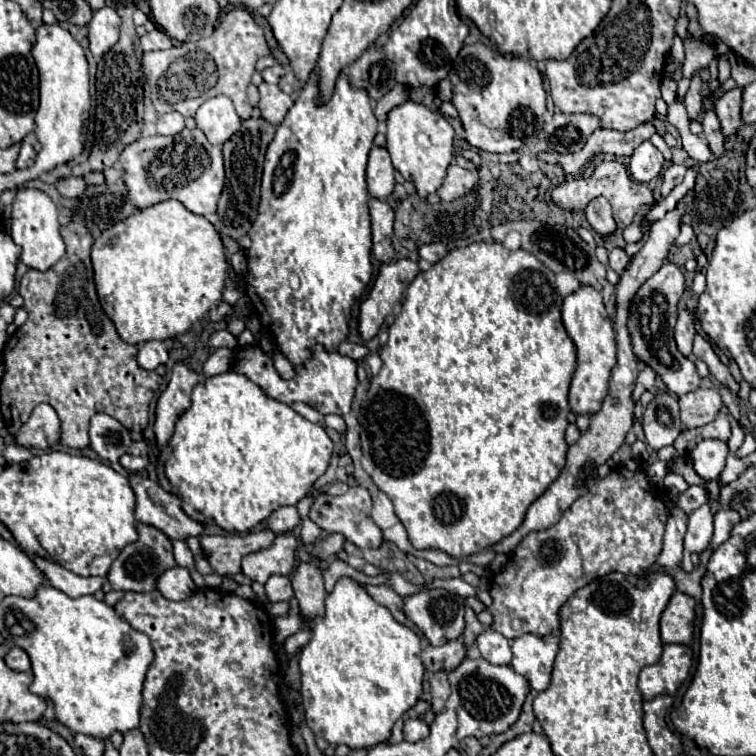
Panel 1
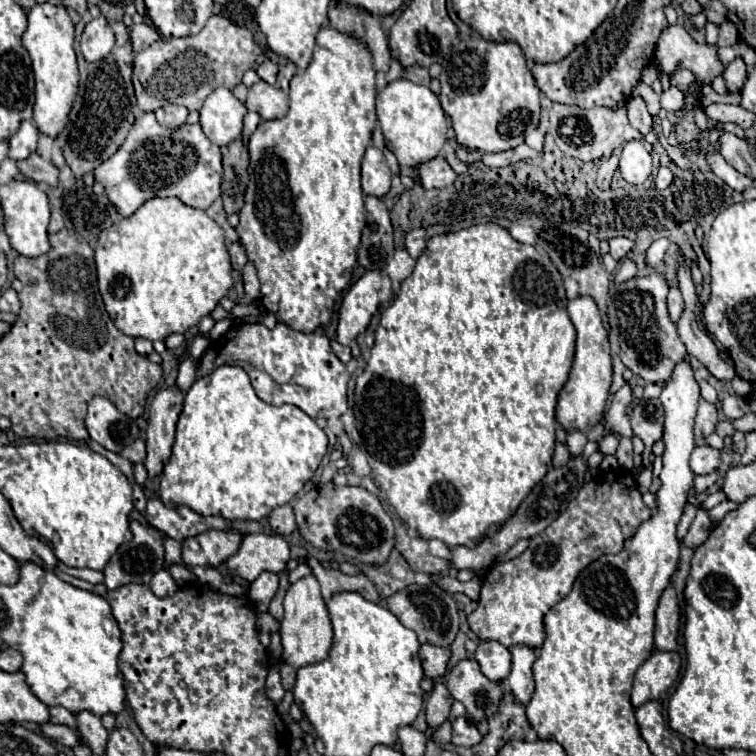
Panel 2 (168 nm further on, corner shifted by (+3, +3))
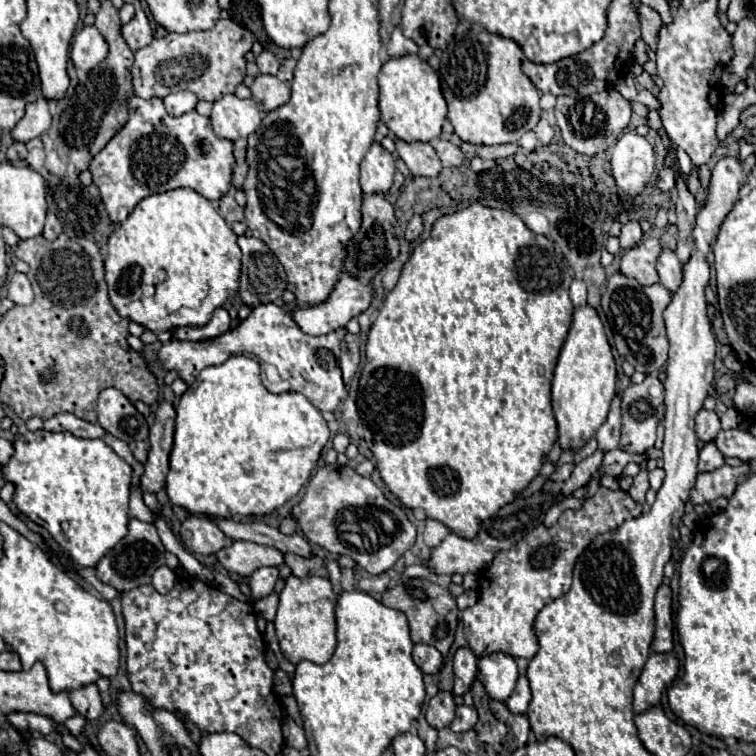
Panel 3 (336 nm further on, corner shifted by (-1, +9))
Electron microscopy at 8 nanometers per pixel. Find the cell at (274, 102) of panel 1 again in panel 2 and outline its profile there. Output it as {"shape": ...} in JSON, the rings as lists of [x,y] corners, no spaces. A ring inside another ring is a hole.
{"shape":[[[258,82],[250,86],[248,90],[248,100],[246,100],[248,110],[254,110],[262,116],[262,120],[276,120],[284,118],[288,112],[288,96],[266,82]]]}

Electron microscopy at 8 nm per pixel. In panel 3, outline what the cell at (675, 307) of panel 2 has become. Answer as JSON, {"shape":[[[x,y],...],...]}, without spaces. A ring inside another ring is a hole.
{"shape":[[[662,248],[658,258],[658,274],[660,274],[662,286],[668,288],[670,292],[672,288],[676,288],[676,284],[680,284],[680,260],[674,250]]]}

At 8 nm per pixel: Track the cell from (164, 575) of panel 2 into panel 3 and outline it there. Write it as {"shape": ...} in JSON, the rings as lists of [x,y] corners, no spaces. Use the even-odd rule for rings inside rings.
{"shape":[[[160,566],[160,568],[152,574],[152,586],[154,586],[160,594],[170,592],[174,584],[176,584],[176,574],[174,574],[168,566]]]}

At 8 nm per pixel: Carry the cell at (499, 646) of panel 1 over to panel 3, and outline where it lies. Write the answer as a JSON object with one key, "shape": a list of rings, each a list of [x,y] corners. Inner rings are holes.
{"shape":[[[492,654],[478,660],[482,672],[482,684],[490,698],[506,702],[518,680],[516,660],[508,654]]]}

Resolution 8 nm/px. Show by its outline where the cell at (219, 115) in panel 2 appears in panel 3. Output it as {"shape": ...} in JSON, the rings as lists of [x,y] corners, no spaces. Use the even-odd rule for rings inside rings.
{"shape":[[[228,94],[214,102],[210,120],[216,136],[238,140],[248,138],[260,126],[260,110],[252,98],[240,100],[234,94]]]}

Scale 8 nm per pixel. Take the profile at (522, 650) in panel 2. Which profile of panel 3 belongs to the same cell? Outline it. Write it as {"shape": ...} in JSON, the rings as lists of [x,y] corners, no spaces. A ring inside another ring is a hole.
{"shape":[[[520,674],[512,696],[506,700],[506,706],[512,714],[526,714],[530,698],[532,698],[532,694],[530,694],[530,688],[528,688],[528,680],[526,680],[524,674]]]}

